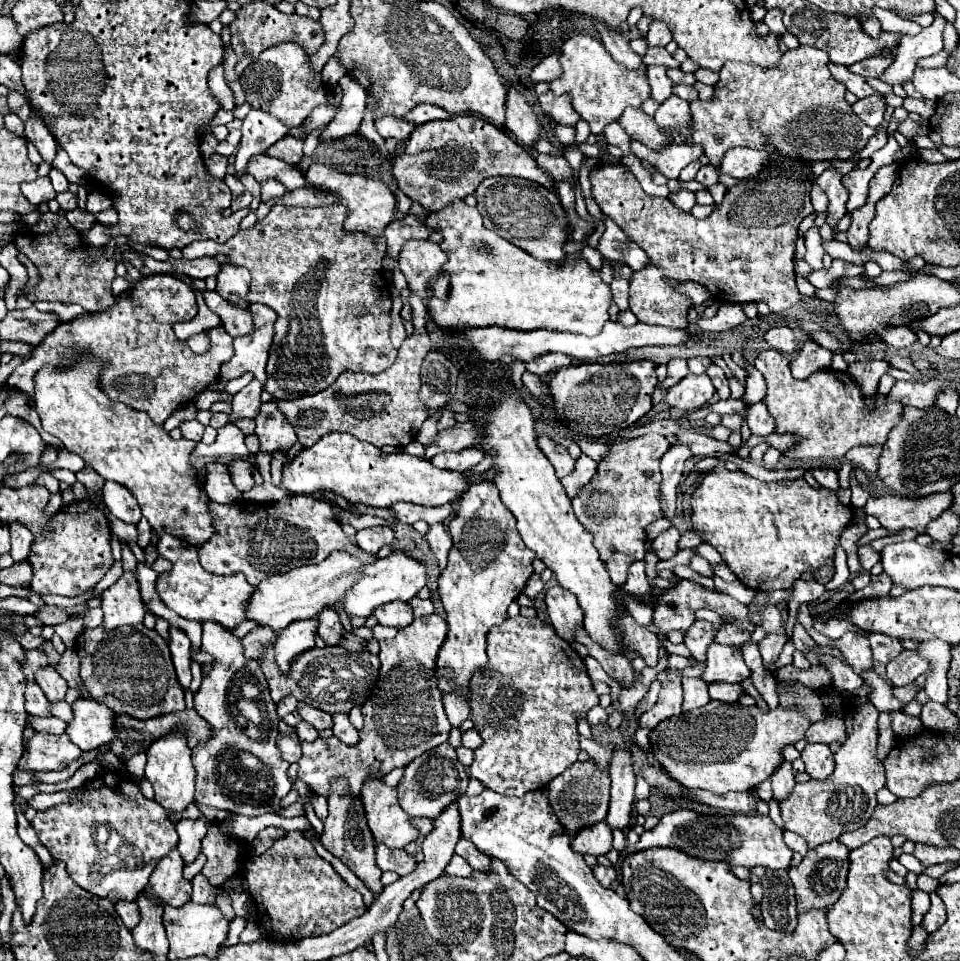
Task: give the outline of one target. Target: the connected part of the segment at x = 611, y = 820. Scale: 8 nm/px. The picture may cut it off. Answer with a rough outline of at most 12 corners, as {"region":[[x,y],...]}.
{"region":[[628,747],[610,761],[612,829],[626,829],[634,805],[634,767]]}

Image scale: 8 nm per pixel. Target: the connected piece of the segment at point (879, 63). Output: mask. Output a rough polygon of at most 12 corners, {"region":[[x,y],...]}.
{"region":[[888,47],[872,59],[850,65],[862,77],[880,77],[896,57],[896,47]]}

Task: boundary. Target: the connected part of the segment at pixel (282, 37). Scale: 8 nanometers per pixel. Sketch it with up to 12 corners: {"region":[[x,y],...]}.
{"region":[[250,1],[228,25],[236,75],[282,41],[308,55],[322,45],[322,25]]}

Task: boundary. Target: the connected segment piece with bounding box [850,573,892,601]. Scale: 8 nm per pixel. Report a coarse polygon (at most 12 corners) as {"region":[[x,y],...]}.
{"region":[[872,575],[870,583],[854,591],[850,601],[888,595],[890,575]]}

